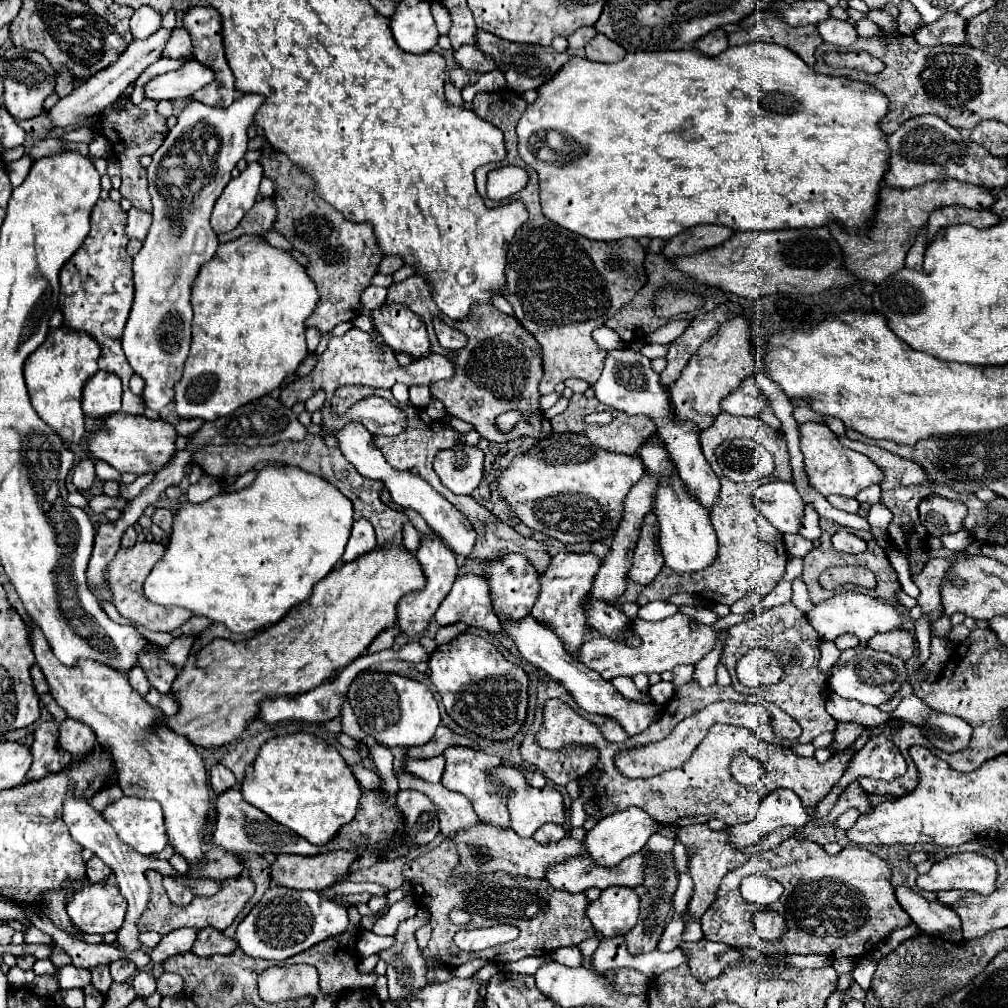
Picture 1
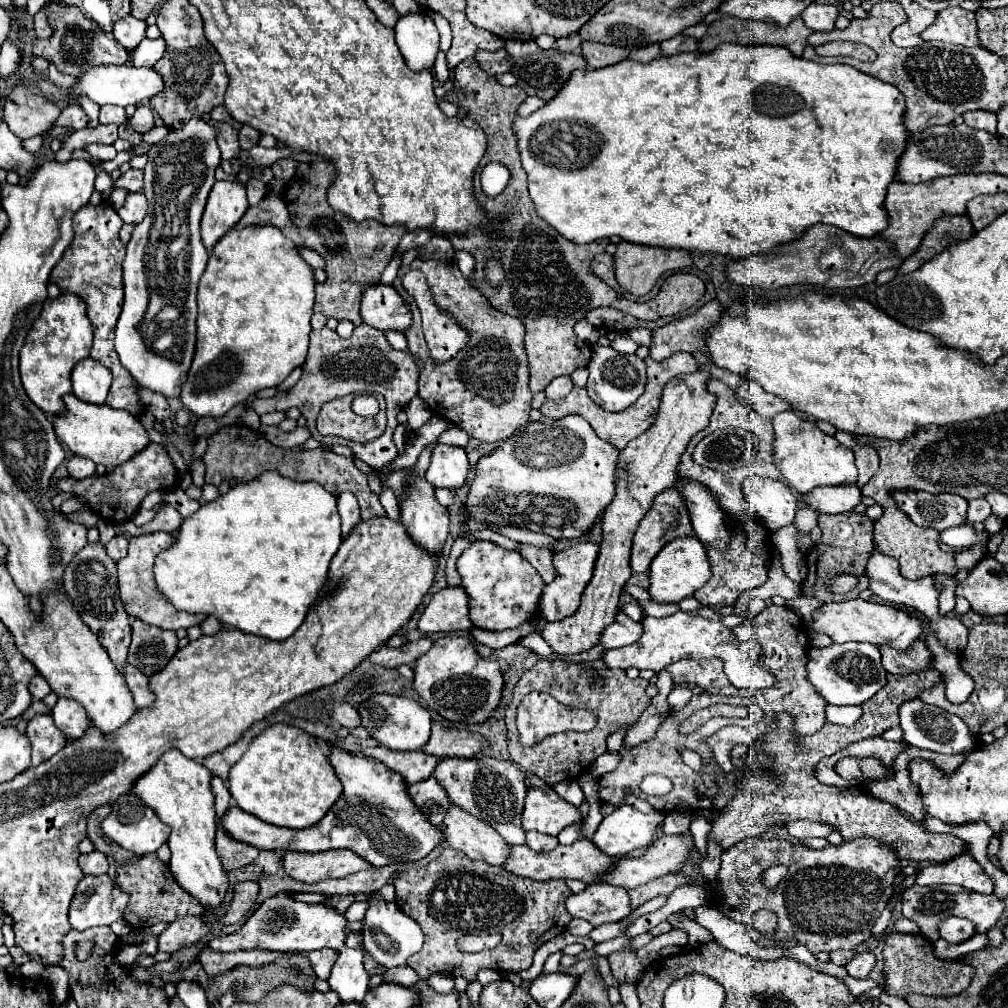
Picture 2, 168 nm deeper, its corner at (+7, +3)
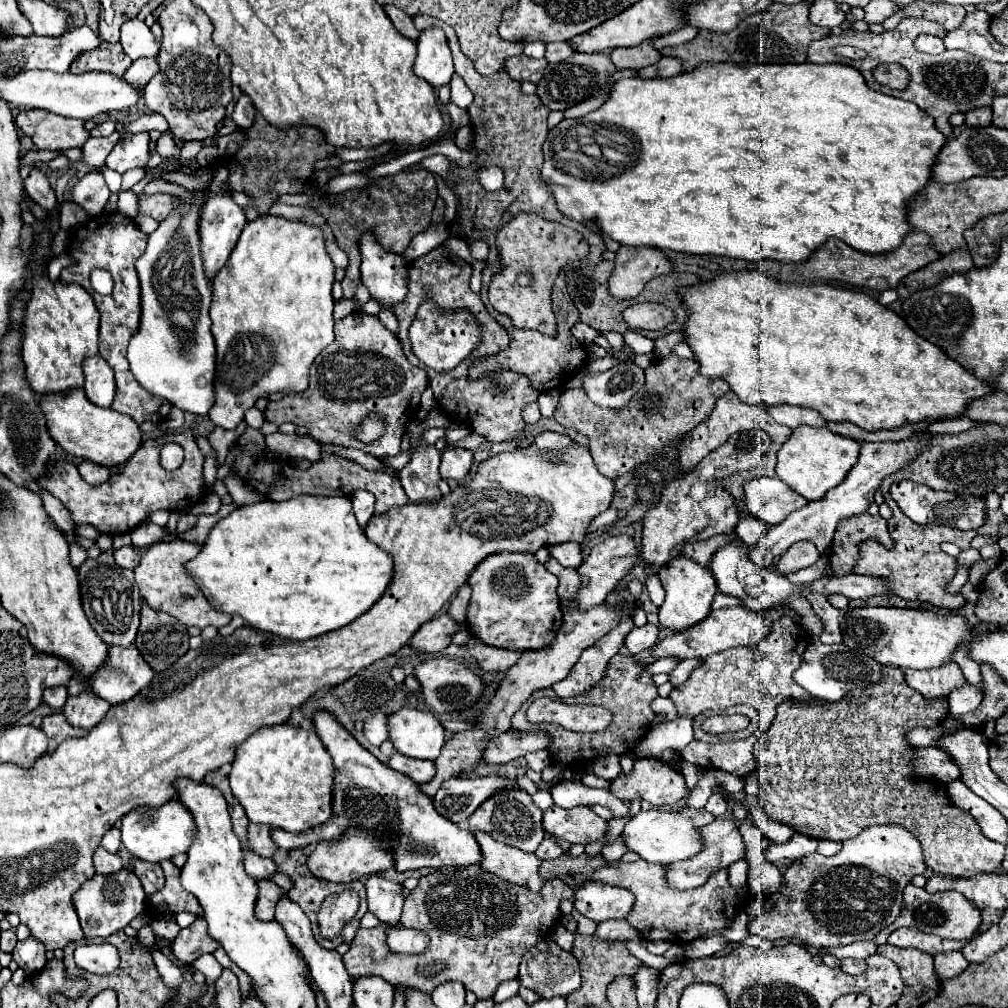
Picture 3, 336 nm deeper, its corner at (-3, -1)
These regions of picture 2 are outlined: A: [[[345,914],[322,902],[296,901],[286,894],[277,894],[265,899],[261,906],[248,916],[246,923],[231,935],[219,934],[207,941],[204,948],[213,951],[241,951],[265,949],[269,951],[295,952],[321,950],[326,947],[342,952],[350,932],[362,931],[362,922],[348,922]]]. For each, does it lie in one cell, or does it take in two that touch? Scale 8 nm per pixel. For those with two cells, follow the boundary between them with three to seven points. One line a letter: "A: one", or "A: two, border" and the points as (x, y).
A: one

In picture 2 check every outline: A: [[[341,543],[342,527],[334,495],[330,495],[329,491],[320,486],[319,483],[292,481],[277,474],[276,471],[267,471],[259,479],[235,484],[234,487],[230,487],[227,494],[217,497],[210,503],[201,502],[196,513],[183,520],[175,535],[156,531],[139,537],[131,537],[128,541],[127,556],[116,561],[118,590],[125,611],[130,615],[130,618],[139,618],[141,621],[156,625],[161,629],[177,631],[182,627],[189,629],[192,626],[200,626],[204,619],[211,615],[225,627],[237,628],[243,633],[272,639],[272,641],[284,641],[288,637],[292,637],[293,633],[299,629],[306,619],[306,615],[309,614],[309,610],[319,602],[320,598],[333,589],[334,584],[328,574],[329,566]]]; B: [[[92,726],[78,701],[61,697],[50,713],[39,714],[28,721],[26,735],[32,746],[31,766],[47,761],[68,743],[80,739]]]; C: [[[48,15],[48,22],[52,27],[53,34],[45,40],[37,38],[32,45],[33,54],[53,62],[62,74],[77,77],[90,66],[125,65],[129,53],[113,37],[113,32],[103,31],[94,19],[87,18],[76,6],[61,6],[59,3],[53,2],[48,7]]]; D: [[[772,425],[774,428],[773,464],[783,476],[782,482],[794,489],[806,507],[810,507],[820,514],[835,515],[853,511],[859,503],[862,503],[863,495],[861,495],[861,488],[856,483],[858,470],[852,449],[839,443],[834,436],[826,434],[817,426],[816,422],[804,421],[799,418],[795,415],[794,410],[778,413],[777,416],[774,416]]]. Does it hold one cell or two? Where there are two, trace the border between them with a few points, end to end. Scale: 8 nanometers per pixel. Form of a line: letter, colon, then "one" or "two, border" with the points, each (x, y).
A: two, border (175, 535), (172, 545), (154, 559), (153, 581), (157, 589), (175, 607), (207, 615)
B: two, border (50, 713), (54, 724), (67, 740)
C: one
D: two, border (855, 482), (848, 482), (845, 485), (819, 485), (804, 493), (801, 497)

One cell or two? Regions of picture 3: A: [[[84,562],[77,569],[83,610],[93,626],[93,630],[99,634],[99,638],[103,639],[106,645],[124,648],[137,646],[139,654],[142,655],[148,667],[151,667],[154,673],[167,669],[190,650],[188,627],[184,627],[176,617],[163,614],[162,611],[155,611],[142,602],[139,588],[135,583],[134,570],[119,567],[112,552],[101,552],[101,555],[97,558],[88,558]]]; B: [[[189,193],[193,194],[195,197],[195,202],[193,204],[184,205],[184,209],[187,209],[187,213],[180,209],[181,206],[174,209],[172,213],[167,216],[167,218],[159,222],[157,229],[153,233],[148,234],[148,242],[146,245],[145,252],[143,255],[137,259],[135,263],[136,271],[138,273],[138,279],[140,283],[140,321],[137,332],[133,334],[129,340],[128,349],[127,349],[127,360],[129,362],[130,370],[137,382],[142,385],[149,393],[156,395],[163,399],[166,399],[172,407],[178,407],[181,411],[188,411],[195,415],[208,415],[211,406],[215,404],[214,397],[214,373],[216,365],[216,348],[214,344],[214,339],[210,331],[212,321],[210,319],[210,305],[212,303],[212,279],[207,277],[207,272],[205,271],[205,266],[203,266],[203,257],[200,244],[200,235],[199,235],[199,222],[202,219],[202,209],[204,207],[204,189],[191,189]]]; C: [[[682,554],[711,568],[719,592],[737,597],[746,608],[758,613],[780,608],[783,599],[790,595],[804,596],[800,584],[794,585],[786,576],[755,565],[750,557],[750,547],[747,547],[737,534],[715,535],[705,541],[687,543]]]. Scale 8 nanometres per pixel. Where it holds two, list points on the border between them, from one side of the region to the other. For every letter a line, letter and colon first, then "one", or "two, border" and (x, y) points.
A: two, border (143, 603), (139, 611), (139, 624), (134, 638), (134, 645)
B: one
C: two, border (738, 537), (730, 539), (720, 546), (711, 555), (708, 565)

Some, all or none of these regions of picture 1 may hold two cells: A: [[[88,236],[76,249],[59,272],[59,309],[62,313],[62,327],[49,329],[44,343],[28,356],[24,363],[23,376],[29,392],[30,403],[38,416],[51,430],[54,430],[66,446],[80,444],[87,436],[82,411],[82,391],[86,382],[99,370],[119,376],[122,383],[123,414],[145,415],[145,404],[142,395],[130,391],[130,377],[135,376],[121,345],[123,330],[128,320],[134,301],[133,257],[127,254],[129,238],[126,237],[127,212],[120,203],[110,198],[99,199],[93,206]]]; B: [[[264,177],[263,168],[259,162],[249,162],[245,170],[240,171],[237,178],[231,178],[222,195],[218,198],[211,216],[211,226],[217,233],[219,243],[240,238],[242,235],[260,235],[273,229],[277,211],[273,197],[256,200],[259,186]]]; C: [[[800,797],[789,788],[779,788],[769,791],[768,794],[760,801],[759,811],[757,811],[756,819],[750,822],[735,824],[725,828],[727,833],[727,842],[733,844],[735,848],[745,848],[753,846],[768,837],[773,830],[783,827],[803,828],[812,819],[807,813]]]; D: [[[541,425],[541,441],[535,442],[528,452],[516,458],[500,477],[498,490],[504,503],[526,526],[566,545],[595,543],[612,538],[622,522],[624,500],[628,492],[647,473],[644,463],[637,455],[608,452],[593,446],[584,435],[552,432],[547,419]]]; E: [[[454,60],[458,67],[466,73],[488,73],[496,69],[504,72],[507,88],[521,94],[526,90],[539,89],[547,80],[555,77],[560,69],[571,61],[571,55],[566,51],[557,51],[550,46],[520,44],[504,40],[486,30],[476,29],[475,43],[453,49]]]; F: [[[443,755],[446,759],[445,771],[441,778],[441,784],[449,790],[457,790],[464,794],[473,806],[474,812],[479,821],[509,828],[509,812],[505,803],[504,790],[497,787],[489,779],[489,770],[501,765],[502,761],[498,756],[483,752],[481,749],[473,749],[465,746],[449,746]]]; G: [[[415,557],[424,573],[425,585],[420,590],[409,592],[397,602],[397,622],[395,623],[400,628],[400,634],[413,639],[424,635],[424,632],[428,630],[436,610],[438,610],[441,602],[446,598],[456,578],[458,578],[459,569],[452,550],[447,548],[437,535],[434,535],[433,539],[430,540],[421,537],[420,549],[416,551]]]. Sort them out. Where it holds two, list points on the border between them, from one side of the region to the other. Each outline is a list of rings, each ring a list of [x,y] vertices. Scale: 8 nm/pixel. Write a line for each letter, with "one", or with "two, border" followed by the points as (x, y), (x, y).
A: two, border (62, 327), (83, 331), (99, 345), (100, 353), (97, 359), (99, 369)
B: two, border (256, 200), (234, 228), (217, 235)
C: one
D: one
E: two, border (474, 43), (491, 59), (496, 67)
F: one
G: one

